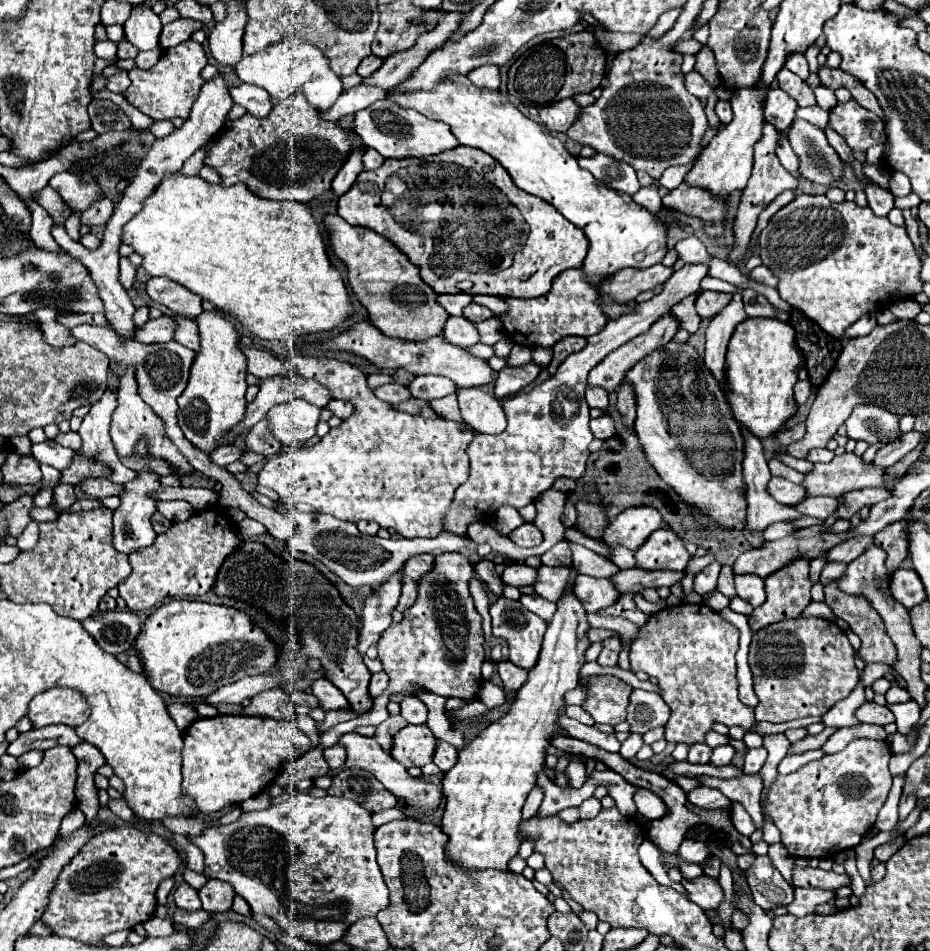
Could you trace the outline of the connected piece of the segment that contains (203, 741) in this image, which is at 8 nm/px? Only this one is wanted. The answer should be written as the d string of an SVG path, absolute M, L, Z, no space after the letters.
M214 716L198 718L184 730L182 776L184 792L196 802L198 810L214 814L224 806L240 804L260 794L282 770L290 750L312 748L310 738L290 722L258 716Z

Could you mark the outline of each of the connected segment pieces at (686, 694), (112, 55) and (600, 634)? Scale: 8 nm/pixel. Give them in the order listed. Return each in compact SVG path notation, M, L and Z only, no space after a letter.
M706 604L666 606L640 626L638 636L628 646L630 664L632 672L642 670L658 680L660 696L672 710L664 726L668 742L686 742L688 746L704 742L714 722L740 726L744 732L752 730L754 710L738 700L734 658L738 652L738 636L738 628Z
M104 40L104 42L96 42L96 56L98 58L104 58L104 60L118 60L116 56L116 44L110 42L110 40Z
M592 628L592 630L588 632L588 638L590 638L590 642L600 642L600 640L604 640L604 638L612 638L612 636L616 636L616 638L620 638L620 640L622 640L622 636L620 636L618 632L614 632L614 630Z

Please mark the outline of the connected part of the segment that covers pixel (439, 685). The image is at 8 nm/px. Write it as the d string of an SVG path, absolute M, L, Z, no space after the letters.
M442 554L436 558L434 570L430 576L418 582L418 600L412 608L404 612L404 620L400 624L392 624L378 642L378 658L382 662L384 672L390 676L390 684L381 696L374 700L370 712L355 719L336 724L328 732L320 736L320 746L304 754L302 758L284 766L276 784L288 786L290 782L298 782L304 778L318 778L328 772L328 764L322 756L322 750L334 746L340 734L348 734L360 726L378 726L388 718L387 704L392 694L414 694L416 686L422 690L444 696L444 698L462 698L466 702L474 702L478 698L478 690L482 686L480 666L484 662L484 630L482 616L474 608L472 596L468 592L468 580L474 576L474 568L462 554Z

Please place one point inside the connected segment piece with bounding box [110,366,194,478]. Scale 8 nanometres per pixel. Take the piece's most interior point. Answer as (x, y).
(133, 420)

